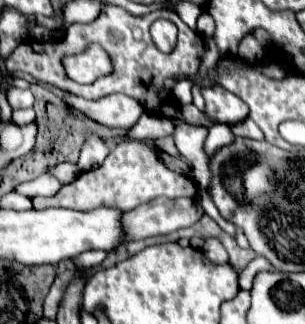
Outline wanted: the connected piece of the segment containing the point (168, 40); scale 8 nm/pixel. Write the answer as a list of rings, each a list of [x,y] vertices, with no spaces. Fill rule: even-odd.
[[[158,19],[150,27],[150,35],[154,45],[162,49],[162,53],[170,53],[176,47],[176,27],[166,19]]]

